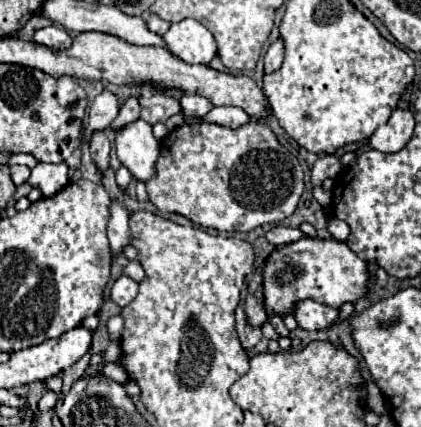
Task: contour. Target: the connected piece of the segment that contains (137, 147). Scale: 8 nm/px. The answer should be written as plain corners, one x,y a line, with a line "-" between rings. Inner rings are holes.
136,119
116,131
118,159
140,181
148,181
154,175
158,147
160,141
152,135
152,125
144,123
144,119

